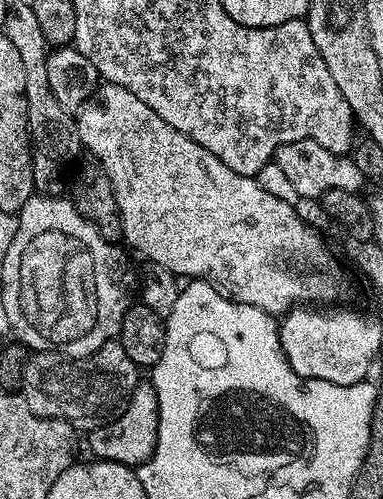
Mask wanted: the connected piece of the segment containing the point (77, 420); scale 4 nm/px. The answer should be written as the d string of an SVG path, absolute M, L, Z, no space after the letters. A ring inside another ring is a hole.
M117 339L106 341L92 355L73 359L60 359L56 353L31 352L24 363L20 395L26 400L26 406L38 417L59 417L69 421L79 430L89 431L98 425L107 425L125 411L132 399L133 389L140 382L140 366L132 363Z

